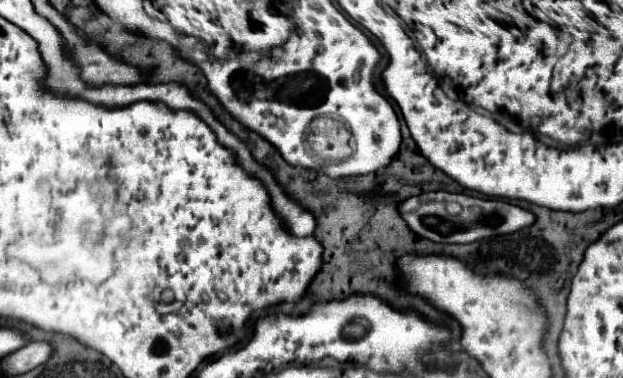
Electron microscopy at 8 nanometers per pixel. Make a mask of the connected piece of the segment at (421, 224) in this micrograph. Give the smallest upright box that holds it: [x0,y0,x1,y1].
[398,190,536,244]

